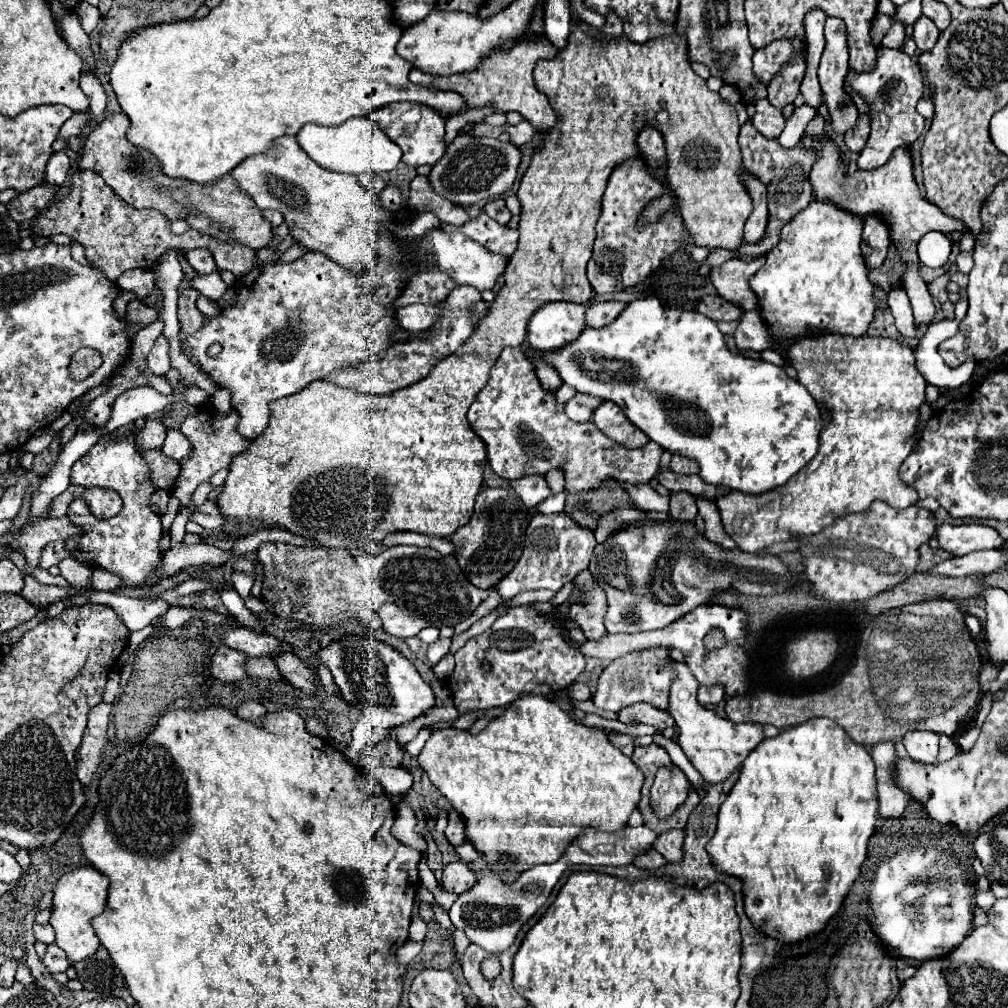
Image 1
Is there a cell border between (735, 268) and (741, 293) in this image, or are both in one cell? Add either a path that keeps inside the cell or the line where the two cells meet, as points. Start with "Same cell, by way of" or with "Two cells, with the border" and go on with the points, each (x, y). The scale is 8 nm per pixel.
Same cell, by way of (741, 279)

